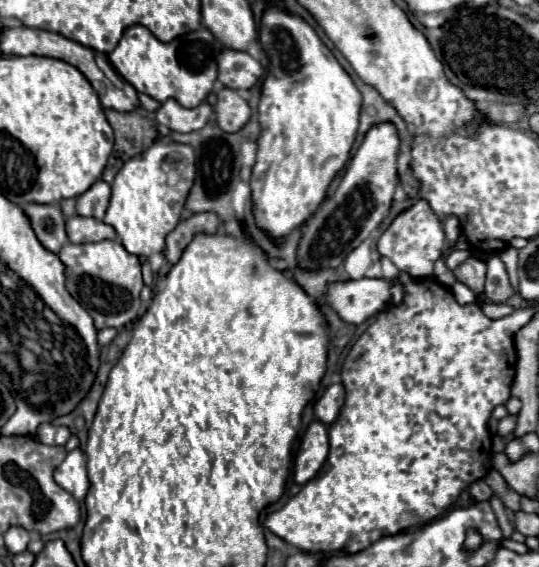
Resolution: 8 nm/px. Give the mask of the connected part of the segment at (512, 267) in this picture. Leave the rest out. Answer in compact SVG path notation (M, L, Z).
M507 246L499 252L495 252L507 266L507 272L509 272L509 278L511 278L511 284L513 288L517 288L517 250L513 246Z

